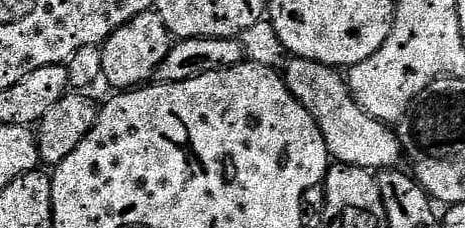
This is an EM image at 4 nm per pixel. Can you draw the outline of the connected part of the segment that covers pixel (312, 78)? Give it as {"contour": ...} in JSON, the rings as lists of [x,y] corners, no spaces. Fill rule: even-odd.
{"contour":[[[290,61],[293,62],[283,69],[285,86],[317,118],[330,158],[343,165],[354,165],[370,171],[391,168],[396,163],[397,156],[400,158],[403,153],[397,134],[386,122],[377,121],[356,105],[346,78],[342,74],[340,77],[337,74],[340,72],[324,61]]]}

